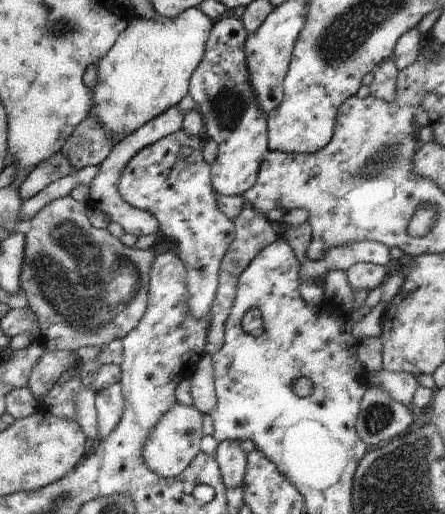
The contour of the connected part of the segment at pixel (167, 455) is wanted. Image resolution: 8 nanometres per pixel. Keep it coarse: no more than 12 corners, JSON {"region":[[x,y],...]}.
{"region":[[174,403],[154,425],[146,467],[173,478],[201,455],[204,414]]}

